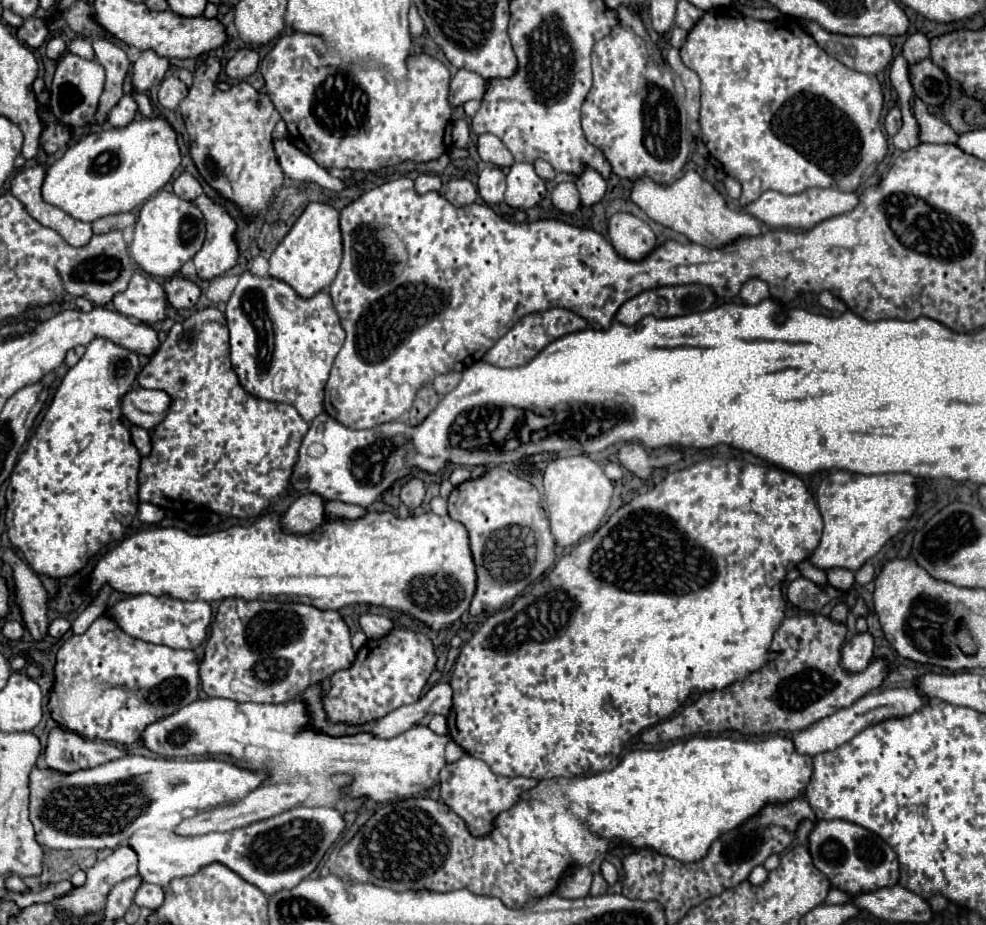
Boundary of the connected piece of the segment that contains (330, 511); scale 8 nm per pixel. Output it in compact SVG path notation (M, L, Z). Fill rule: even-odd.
M330 500L326 502L326 516L330 520L336 520L336 518L350 518L350 520L356 520L360 516L366 514L366 508L362 506L354 506L354 504L344 504L344 502L336 502L336 500Z

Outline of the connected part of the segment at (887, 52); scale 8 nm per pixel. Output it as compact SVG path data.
M802 20L802 24L824 52L856 72L878 74L892 62L892 46L884 36L842 36L826 32L816 22Z

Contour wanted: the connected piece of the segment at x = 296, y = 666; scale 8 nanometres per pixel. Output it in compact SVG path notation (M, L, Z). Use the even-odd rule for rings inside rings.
M228 598L228 600L222 600L218 612L216 612L216 618L212 622L212 628L210 628L210 638L206 642L206 650L204 650L204 660L200 662L200 684L202 684L202 690L208 694L208 696L218 696L218 698L230 698L230 700L236 700L236 702L258 702L258 704L280 704L280 702L288 702L288 700L294 700L296 696L300 696L308 686L312 684L318 684L322 682L324 678L332 676L334 672L338 670L344 670L344 668L350 668L352 662L354 662L356 654L352 650L352 644L350 644L350 632L348 632L348 626L346 622L340 618L340 614L336 610L318 610L314 606L306 606L306 604L274 604L274 602L260 602L260 600L242 600L242 598Z

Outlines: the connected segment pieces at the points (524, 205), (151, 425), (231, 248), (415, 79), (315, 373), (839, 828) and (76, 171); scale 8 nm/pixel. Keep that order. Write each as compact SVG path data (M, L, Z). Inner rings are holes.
M516 162L510 166L508 174L506 174L506 204L514 210L528 210L532 206L536 206L544 196L546 196L546 184L542 178L538 178L538 174L534 172L532 164L526 162Z
M138 388L122 398L124 418L144 430L154 430L168 414L172 398L164 390Z
M206 194L194 198L192 204L198 206L204 214L208 230L202 250L194 256L196 274L200 280L212 280L238 262L238 246L234 242L236 222L222 206L214 204Z
M294 32L278 38L274 48L262 60L260 70L266 80L266 96L286 122L288 136L326 170L350 168L362 172L380 172L382 168L398 166L404 160L430 162L448 152L446 130L452 126L452 108L448 102L450 72L442 62L426 54L410 56L408 76L404 80L396 80L374 60L342 62L337 54L328 54L320 36Z
M246 272L240 276L228 300L226 314L230 328L230 360L240 386L260 400L292 404L306 422L322 414L324 386L346 338L328 292L322 290L304 300L282 280L270 276L258 278Z
M820 820L808 836L808 850L814 866L828 876L830 884L856 896L876 888L898 884L898 860L892 848L874 832L846 822L846 820Z
M164 118L134 120L126 128L92 132L70 146L48 166L42 184L44 202L58 206L82 222L94 222L108 214L130 212L154 196L180 166L176 132Z

